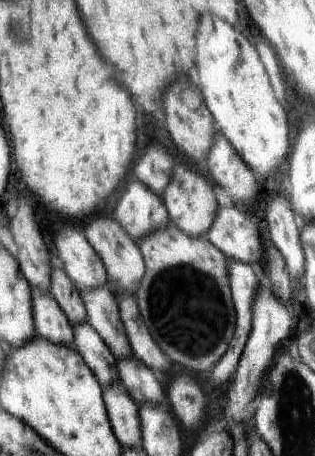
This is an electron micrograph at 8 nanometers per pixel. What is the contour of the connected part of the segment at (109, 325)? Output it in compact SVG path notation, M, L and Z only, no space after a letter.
M108 284L93 291L81 292L81 299L87 312L87 321L108 345L117 359L132 356L131 346L121 321L115 294Z

